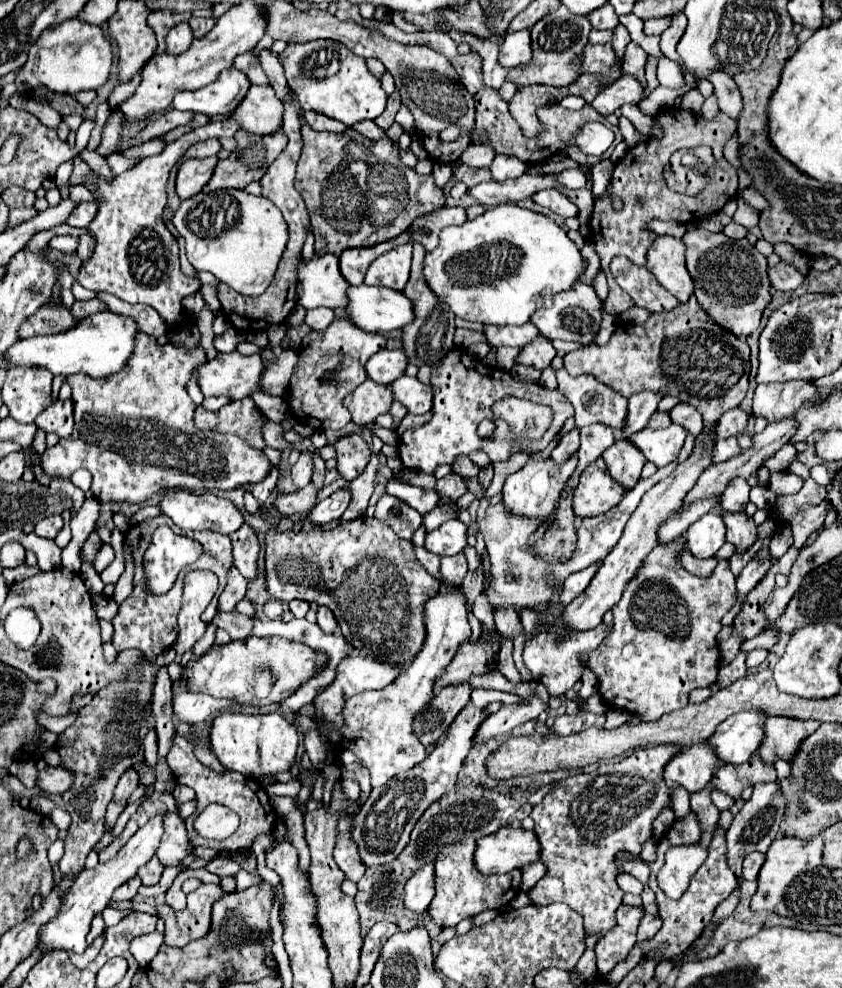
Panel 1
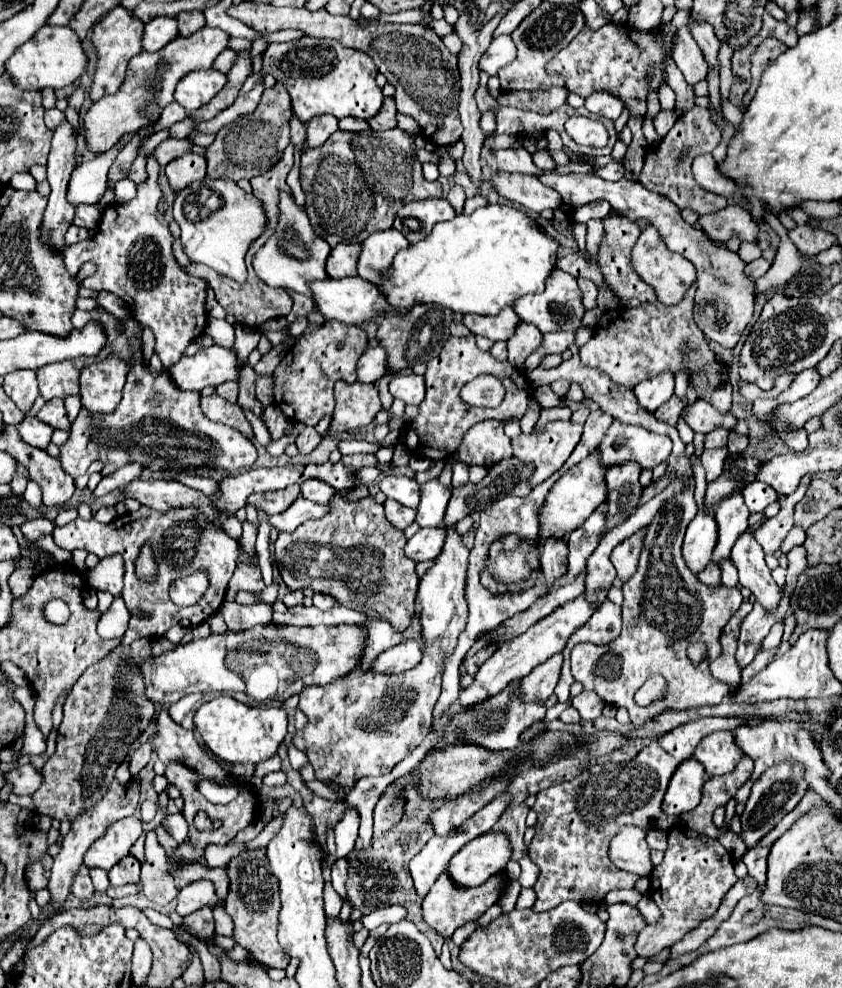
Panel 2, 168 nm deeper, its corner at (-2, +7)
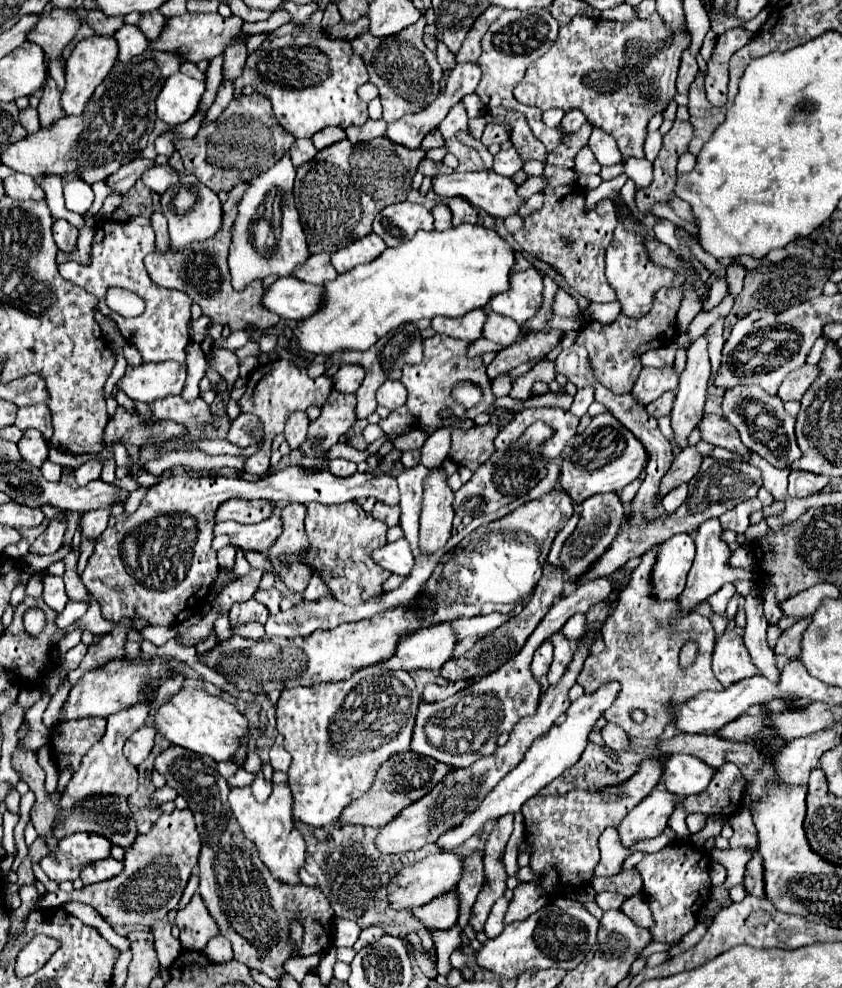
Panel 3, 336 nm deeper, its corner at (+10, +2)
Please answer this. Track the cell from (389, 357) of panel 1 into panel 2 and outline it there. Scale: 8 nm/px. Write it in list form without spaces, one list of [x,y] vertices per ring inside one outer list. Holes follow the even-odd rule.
[[[377,345],[367,349],[357,363],[357,379],[361,383],[377,383],[387,371],[387,351]]]

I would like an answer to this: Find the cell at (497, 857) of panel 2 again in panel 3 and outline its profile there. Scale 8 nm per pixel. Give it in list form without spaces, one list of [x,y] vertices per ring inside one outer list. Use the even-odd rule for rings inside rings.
[[[447,852],[447,854],[433,854],[427,856],[415,864],[403,866],[399,870],[395,870],[395,874],[391,876],[391,880],[387,882],[387,900],[389,900],[389,908],[393,910],[403,910],[403,908],[417,908],[423,906],[425,902],[431,902],[433,898],[437,898],[437,894],[443,894],[445,890],[451,890],[453,886],[459,884],[463,874],[463,858]]]

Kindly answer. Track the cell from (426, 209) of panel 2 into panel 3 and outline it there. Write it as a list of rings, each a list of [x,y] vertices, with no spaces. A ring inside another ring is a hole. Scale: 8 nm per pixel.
[[[411,202],[385,206],[373,220],[373,232],[387,246],[399,246],[411,240],[417,230],[433,230],[433,216],[425,206]]]

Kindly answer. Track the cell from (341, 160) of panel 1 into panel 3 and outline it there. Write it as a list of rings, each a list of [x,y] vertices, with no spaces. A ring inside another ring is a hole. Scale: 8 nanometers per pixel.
[[[385,136],[351,144],[337,142],[321,150],[305,166],[297,168],[295,204],[311,252],[337,252],[343,246],[371,234],[375,214],[395,202],[403,202],[411,190],[411,180],[419,162],[425,158],[421,148],[409,150],[389,142]]]

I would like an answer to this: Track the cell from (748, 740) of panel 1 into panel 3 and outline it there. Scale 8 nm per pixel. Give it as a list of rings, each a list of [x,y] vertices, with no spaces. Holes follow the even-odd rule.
[[[673,754],[663,764],[661,782],[665,784],[667,792],[687,798],[703,792],[709,786],[713,772],[715,770],[711,766],[705,766],[705,762],[701,762],[699,758],[689,758],[687,754]]]

